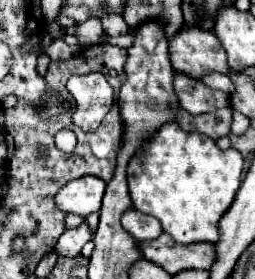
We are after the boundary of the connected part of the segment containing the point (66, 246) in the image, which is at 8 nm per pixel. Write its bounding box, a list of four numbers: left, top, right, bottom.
[56,223,92,257]

